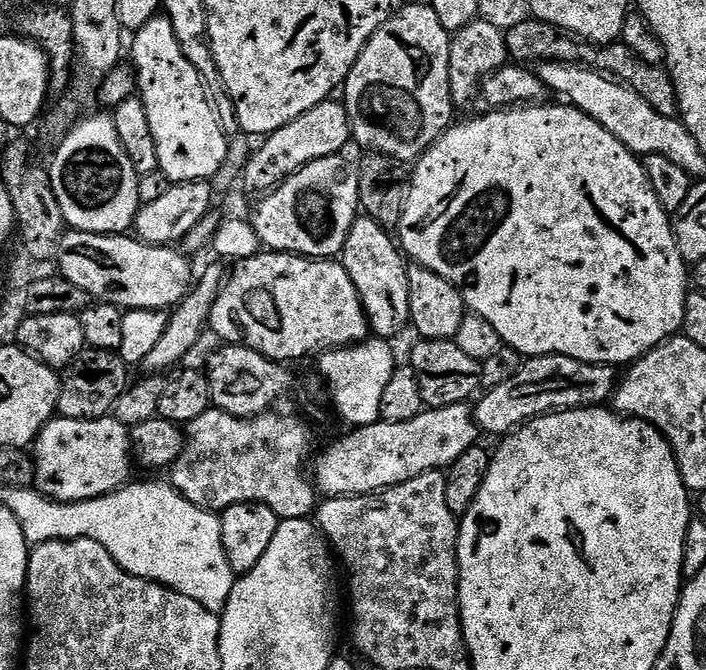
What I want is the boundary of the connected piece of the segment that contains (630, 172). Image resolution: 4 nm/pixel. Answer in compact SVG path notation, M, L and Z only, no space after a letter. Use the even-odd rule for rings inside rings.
M537 102L527 110L492 110L487 113L489 115L488 120L468 120L465 122L464 128L449 127L447 133L441 136L439 141L433 144L421 159L415 161L416 184L414 180L408 186L408 209L402 214L402 222L398 229L398 243L415 263L423 264L426 270L434 270L434 274L450 281L464 295L465 309L471 315L486 318L490 322L490 326L494 326L498 330L498 338L501 342L507 347L518 350L521 356L525 358L565 356L566 358L578 358L582 362L590 362L591 364L611 364L613 366L624 364L623 366L628 366L647 354L651 348L662 343L663 340L669 340L671 336L675 336L681 331L684 311L686 310L686 298L690 291L690 268L689 265L681 261L680 251L672 235L671 223L666 222L666 213L657 205L656 195L649 189L648 179L642 174L641 161L634 158L633 153L627 151L624 145L618 144L616 139L608 135L607 130L600 127L598 122L587 119L584 113L570 110L569 105L564 102L556 102L560 104L548 103Z

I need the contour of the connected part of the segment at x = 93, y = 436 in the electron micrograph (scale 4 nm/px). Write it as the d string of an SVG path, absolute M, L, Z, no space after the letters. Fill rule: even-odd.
M109 414L98 418L97 420L75 420L74 418L66 418L62 415L57 415L55 418L48 421L48 425L39 432L34 441L34 459L36 461L36 482L34 485L35 491L47 496L50 500L57 500L59 504L73 504L74 502L86 502L94 498L102 498L106 494L116 492L119 488L123 488L125 484L133 479L132 468L134 469L134 453L132 451L132 434L122 422L118 422L115 415Z

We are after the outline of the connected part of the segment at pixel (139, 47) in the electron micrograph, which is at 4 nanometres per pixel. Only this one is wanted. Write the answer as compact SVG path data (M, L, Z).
M157 14L153 20L146 22L146 26L135 29L133 38L130 40L130 52L132 48L131 67L134 69L136 83L138 85L138 99L146 106L146 116L150 118L150 130L154 133L154 143L158 146L158 162L160 163L159 171L166 174L166 178L172 184L185 184L186 182L194 182L195 180L211 181L218 174L218 170L224 164L224 159L228 157L229 137L225 136L222 126L216 117L216 111L212 105L212 101L208 99L208 90L204 86L204 80L198 74L198 70L194 70L194 66L190 66L190 58L186 58L186 54L182 54L182 46L178 46L178 37L174 35L174 26L170 26L168 17L163 14Z

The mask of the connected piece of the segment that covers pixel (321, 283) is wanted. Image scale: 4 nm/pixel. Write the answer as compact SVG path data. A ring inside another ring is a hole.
M262 250L256 256L239 261L233 268L236 269L233 272L231 269L220 289L210 321L211 331L216 331L225 345L249 348L271 360L289 362L369 339L368 315L364 313L358 290L354 282L350 282L350 274L346 274L343 263L332 258Z

